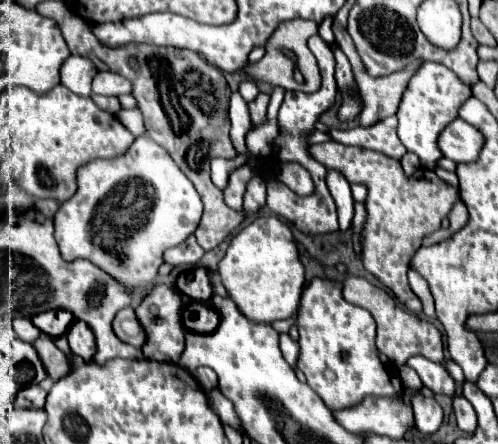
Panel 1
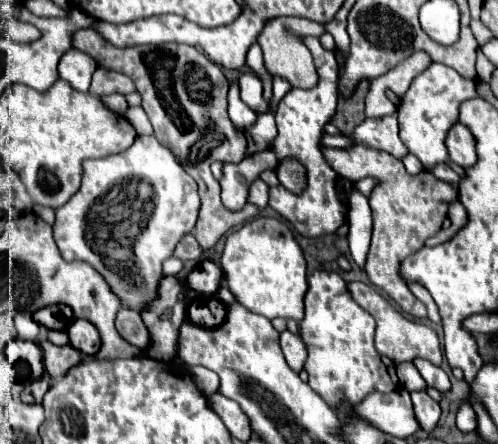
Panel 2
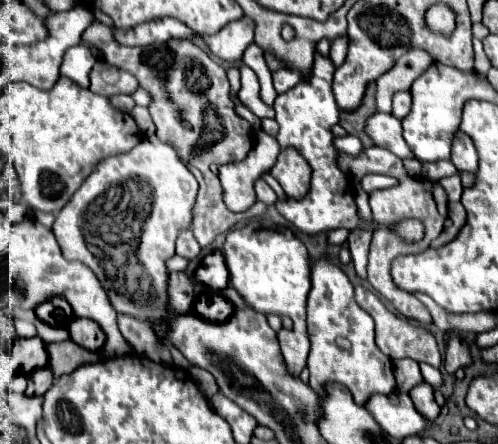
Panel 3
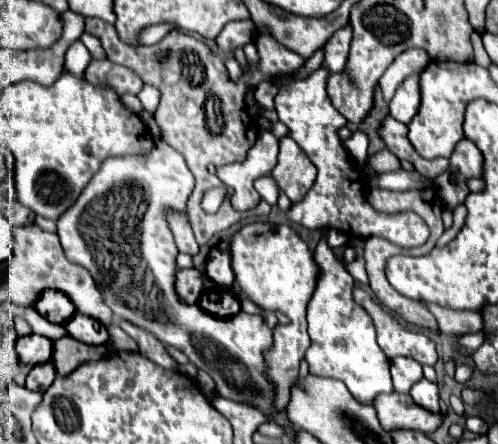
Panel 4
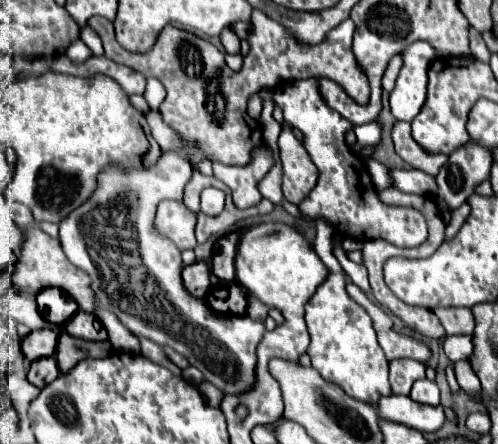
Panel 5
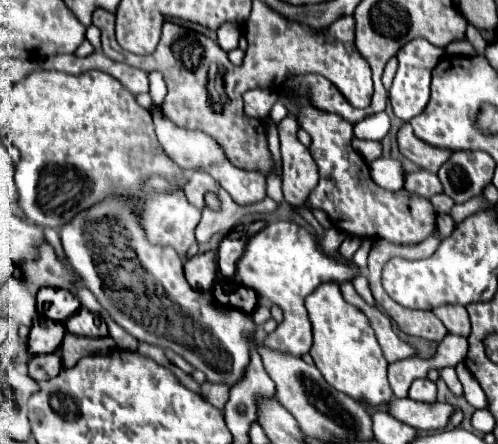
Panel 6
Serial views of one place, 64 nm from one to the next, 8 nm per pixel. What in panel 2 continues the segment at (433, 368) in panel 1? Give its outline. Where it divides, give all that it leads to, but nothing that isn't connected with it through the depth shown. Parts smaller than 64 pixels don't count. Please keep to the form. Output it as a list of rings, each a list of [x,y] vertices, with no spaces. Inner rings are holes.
[[[416,358],[416,360],[412,360],[412,364],[418,368],[420,376],[426,380],[428,386],[436,388],[442,394],[450,390],[450,386],[452,386],[450,378],[448,378],[448,374],[440,366],[432,366],[432,362],[428,362],[424,358]]]

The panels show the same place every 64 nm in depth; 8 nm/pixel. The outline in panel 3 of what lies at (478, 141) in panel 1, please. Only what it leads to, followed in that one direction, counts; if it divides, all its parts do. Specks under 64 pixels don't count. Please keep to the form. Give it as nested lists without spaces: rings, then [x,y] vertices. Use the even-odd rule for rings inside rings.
[[[462,130],[456,132],[454,142],[452,142],[452,164],[458,168],[458,172],[476,172],[478,168],[478,154],[474,148],[474,142],[468,134]]]

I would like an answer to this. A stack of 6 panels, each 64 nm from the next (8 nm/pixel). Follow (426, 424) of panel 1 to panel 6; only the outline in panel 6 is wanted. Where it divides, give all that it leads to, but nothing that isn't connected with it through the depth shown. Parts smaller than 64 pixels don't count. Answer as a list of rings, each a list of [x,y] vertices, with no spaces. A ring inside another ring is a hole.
[[[428,378],[414,380],[412,386],[410,386],[408,396],[410,396],[412,400],[416,400],[416,402],[428,402],[428,404],[432,404],[432,402],[436,402],[436,400],[434,400],[434,398],[436,398],[436,384],[430,382]]]

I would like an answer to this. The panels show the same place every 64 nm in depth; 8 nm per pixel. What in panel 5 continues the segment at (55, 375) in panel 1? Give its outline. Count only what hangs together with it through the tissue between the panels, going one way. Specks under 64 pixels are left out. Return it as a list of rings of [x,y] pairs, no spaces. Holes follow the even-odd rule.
[[[62,332],[56,346],[56,362],[62,374],[70,372],[80,360],[86,358],[106,358],[112,354],[112,344],[108,340],[104,342],[86,342],[80,338],[70,336],[68,332]]]

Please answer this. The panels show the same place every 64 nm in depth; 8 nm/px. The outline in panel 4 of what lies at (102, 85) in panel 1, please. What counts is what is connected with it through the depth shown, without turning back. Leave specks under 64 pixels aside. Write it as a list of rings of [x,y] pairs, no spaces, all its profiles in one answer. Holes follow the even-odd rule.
[[[92,60],[86,68],[86,80],[92,86],[108,86],[118,94],[136,94],[144,84],[142,80],[130,70],[120,64],[112,64],[110,60]]]

